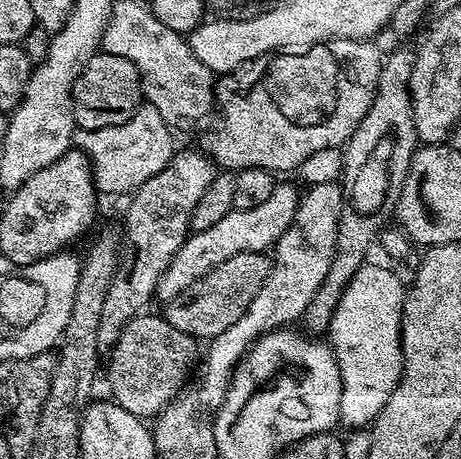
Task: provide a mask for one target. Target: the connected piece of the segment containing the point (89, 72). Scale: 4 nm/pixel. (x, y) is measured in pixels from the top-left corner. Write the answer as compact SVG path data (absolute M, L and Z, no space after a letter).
M96 53L77 77L71 94L76 128L96 131L106 127L119 127L144 102L143 83L139 80L139 71L125 57Z

